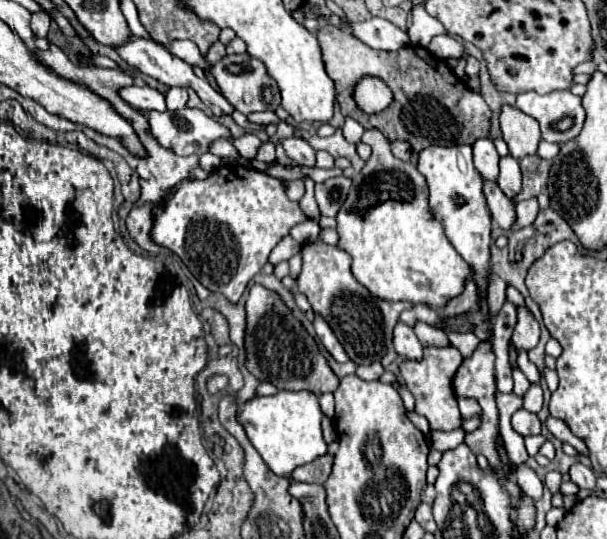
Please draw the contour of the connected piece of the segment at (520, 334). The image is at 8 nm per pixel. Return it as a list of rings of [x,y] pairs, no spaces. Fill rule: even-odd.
[[[527,305],[517,307],[517,325],[513,333],[515,351],[529,351],[539,343],[539,323]]]

